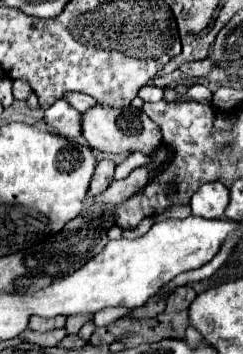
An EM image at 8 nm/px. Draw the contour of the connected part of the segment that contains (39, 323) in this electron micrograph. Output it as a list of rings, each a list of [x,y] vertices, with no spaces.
[[[33,316],[29,320],[29,328],[35,330],[35,332],[49,332],[49,330],[63,328],[63,326],[65,326],[65,318],[63,316],[55,316],[55,318],[39,318],[39,316]]]

